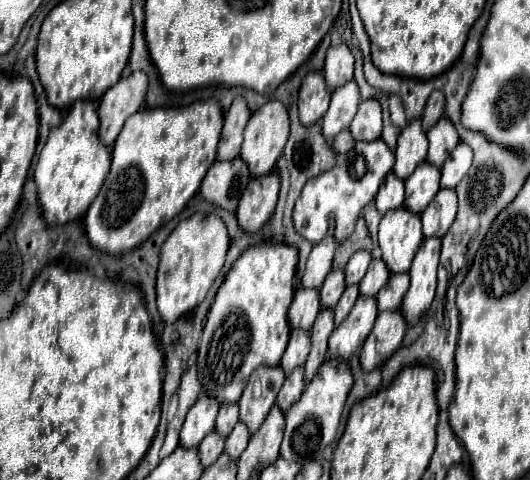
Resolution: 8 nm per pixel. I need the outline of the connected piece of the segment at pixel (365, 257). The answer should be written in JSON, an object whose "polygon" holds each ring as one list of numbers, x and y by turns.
{"polygon":[[358,250,346,264,346,284,360,284,370,264,370,252]]}

